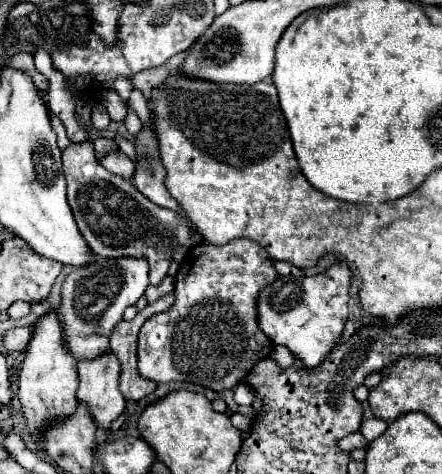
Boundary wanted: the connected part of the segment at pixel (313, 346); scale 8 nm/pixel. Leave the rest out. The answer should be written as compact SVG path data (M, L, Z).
M335 264L323 274L287 278L279 276L271 286L263 288L257 300L259 326L275 342L285 346L305 368L319 366L337 346L349 316L349 284L351 270L347 264Z

